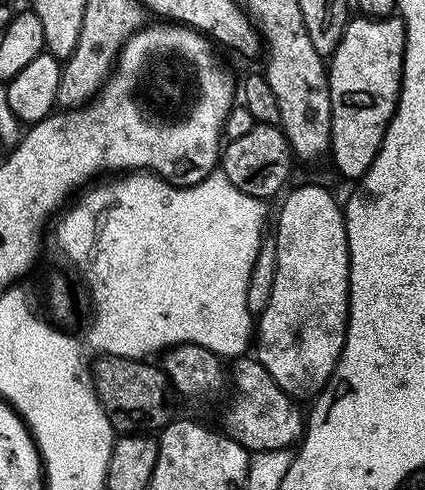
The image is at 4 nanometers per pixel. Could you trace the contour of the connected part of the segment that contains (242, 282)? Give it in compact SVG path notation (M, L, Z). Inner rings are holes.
M129 172L102 182L105 182L102 186L93 184L84 192L78 193L68 207L69 214L62 213L56 219L57 246L61 249L62 256L73 266L86 266L85 278L89 281L89 294L97 298L97 303L93 306L93 323L89 326L90 348L97 350L98 355L110 354L119 358L141 360L146 356L153 356L149 354L160 355L170 346L195 344L207 348L225 360L242 357L248 351L245 350L248 346L250 349L251 339L255 334L255 318L247 308L247 280L251 280L255 256L263 241L261 229L264 228L265 217L269 214L268 208L265 207L268 205L262 199L247 196L247 192L239 192L239 188L235 188L231 180L227 180L227 176L220 172L208 174L202 182L194 186L172 186L148 172Z

